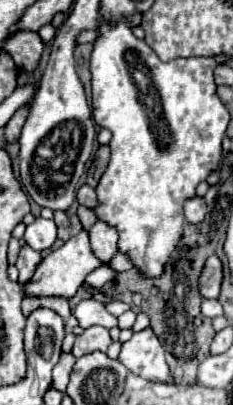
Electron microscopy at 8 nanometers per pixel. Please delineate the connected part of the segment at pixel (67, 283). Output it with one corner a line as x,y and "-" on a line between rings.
79,206
77,216
79,216
79,220
81,220
81,224
83,224
83,230
81,230
77,236
69,238
69,240
67,240
63,246
59,246
55,252
51,252
49,256
43,258
43,262
39,264
39,268
37,268
37,272
35,272
35,276
33,276
33,280
23,286
23,292
25,292
25,294
29,294
29,296
63,296
63,298
71,298
71,296
77,292
77,288
85,282
85,276
87,276
89,272
93,272
95,268
103,266
103,262
101,262
101,260
91,252
91,248
89,248
87,228
97,220
95,214
93,214
93,210

